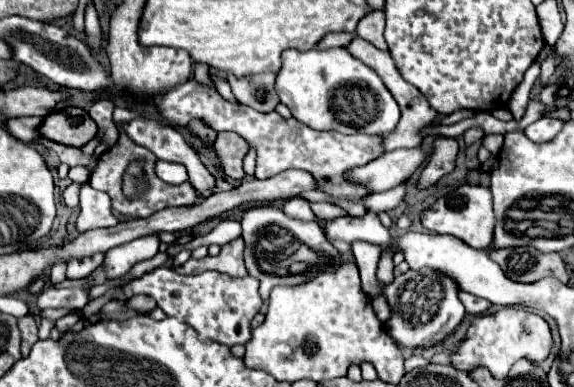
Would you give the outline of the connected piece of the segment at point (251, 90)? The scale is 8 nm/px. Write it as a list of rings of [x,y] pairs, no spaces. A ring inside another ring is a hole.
[[[229,74],[227,82],[241,104],[251,106],[259,112],[271,112],[279,104],[279,98],[273,88],[275,74],[259,74],[251,78],[235,78]]]

